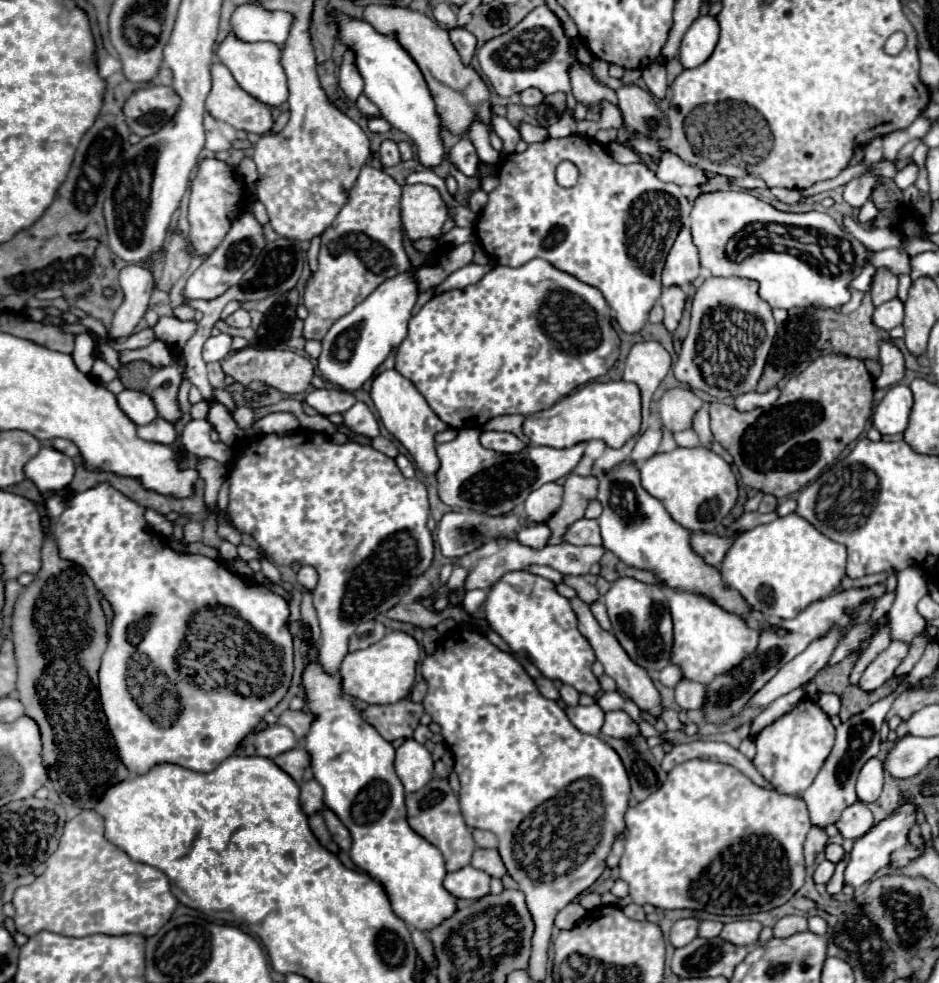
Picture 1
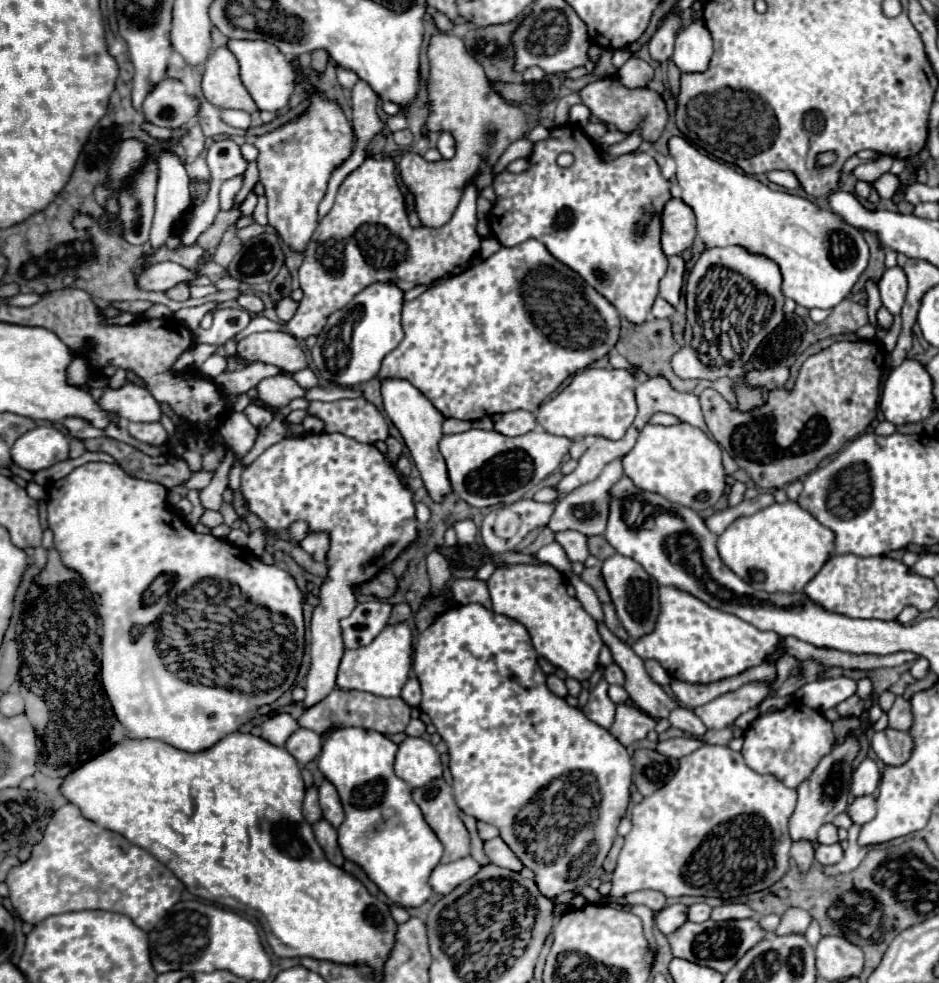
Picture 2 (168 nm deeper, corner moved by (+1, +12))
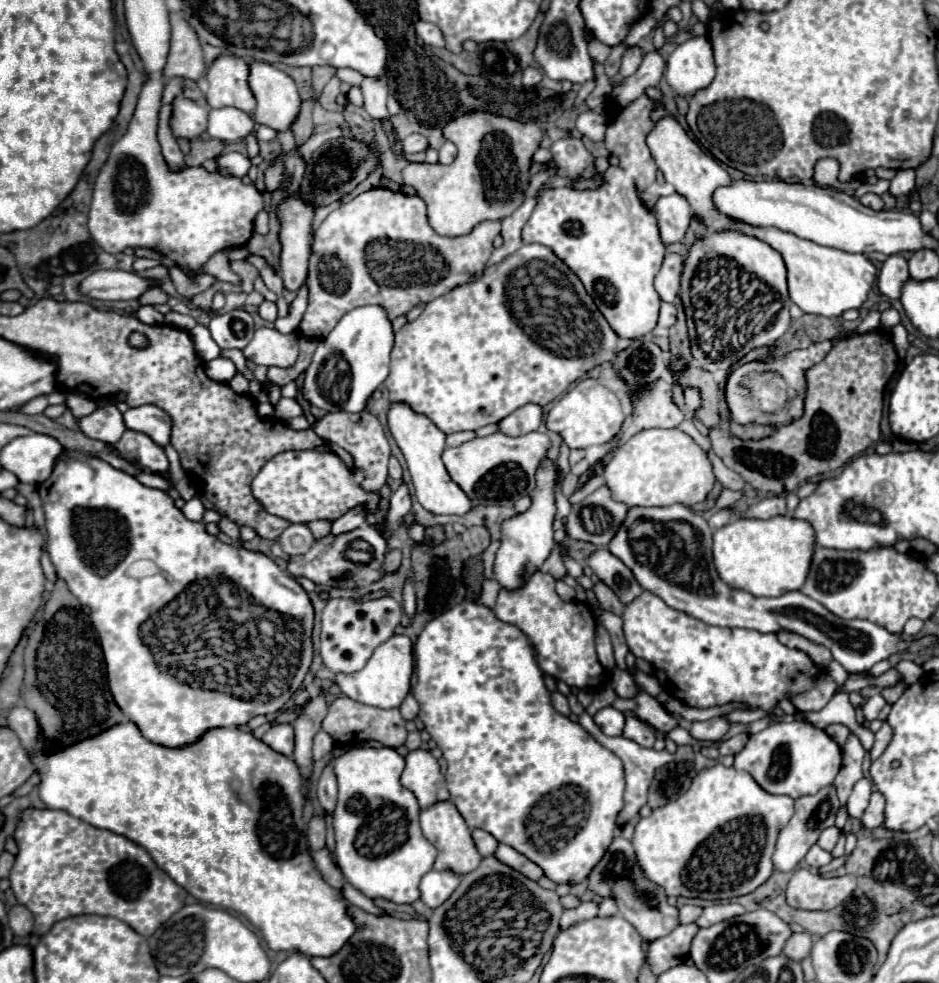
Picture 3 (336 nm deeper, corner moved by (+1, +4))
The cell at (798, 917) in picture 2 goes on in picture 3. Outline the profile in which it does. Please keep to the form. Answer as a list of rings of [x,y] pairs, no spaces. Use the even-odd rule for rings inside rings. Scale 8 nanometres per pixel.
[[[795,932],[795,936],[791,936],[791,940],[787,940],[787,944],[783,948],[783,956],[787,956],[789,960],[801,962],[803,958],[809,956],[811,946],[813,946],[811,934],[807,934],[807,932]]]

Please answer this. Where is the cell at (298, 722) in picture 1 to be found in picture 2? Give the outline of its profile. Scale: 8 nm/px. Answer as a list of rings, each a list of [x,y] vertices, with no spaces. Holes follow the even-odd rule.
[[[335,688],[327,698],[317,702],[311,708],[303,708],[297,718],[301,728],[309,728],[317,734],[333,728],[333,726],[361,726],[367,730],[377,730],[381,734],[397,734],[403,732],[411,720],[411,706],[403,698],[381,698],[369,692],[359,690],[341,690]]]

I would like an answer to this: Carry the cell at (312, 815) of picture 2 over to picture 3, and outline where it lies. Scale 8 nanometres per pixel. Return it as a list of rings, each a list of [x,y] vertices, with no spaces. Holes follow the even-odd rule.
[[[313,816],[309,820],[309,826],[307,826],[307,838],[309,838],[309,844],[311,844],[311,850],[321,850],[325,848],[325,820],[323,818],[317,818]]]

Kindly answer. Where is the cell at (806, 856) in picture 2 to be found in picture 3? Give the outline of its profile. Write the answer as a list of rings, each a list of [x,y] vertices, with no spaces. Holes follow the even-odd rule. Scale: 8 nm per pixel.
[[[801,868],[793,872],[785,890],[785,900],[797,910],[833,910],[853,894],[855,886],[855,876],[825,878]]]

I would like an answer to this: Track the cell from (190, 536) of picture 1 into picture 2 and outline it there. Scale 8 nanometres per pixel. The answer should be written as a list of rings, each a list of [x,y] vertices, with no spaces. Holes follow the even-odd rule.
[[[205,510],[205,512],[203,512],[203,516],[199,518],[199,522],[201,522],[203,526],[207,526],[207,528],[215,528],[215,526],[223,524],[223,516],[221,516],[219,512],[213,512],[213,510]]]

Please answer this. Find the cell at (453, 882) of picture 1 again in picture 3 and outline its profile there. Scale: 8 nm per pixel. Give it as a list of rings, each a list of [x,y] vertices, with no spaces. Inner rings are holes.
[[[437,870],[427,872],[419,884],[421,902],[429,908],[437,908],[453,894],[453,890],[459,886],[459,880],[461,878],[455,876],[453,872],[437,872]]]

